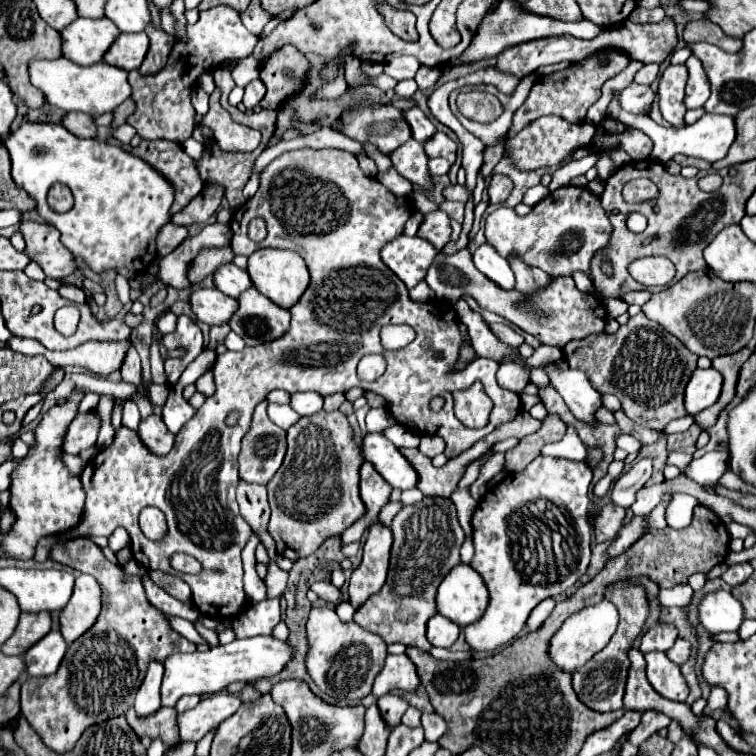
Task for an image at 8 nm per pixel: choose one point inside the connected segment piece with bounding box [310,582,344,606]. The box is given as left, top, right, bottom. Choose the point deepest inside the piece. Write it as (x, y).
(325, 590)

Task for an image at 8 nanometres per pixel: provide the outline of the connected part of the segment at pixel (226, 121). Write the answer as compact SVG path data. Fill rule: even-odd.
M214 90L214 94L210 96L210 110L202 118L200 124L206 124L212 130L212 134L222 150L252 152L260 144L258 130L250 130L248 126L236 124L230 118L230 114L220 106L220 92L218 90Z

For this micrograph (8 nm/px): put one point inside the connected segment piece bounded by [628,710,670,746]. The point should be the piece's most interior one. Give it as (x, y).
(652, 721)

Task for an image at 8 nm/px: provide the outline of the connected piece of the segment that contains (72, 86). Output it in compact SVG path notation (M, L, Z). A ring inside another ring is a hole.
M60 56L56 60L30 60L28 62L30 82L42 90L48 104L64 112L84 112L88 116L100 116L104 112L114 112L126 98L130 98L130 84L126 72L110 66L106 62L96 62L92 66L80 66Z

